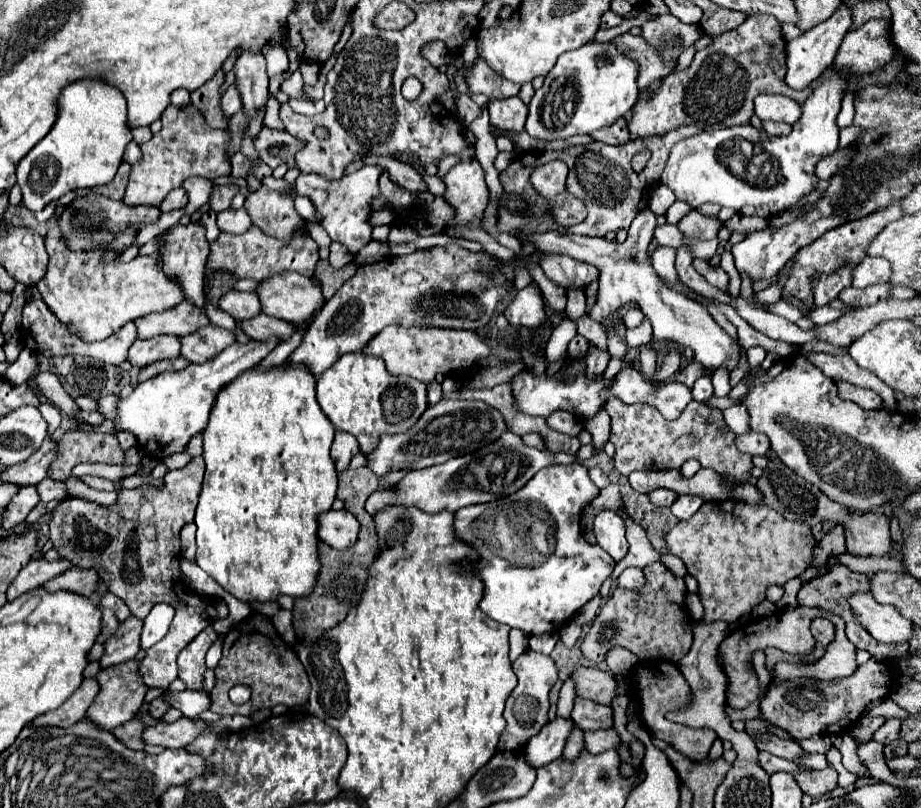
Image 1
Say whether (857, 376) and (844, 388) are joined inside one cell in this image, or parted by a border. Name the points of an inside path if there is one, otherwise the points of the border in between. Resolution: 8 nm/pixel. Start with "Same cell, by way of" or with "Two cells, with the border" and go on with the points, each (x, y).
Two cells, with the border (836, 382), (846, 381), (857, 387), (876, 391), (884, 401), (884, 410)

